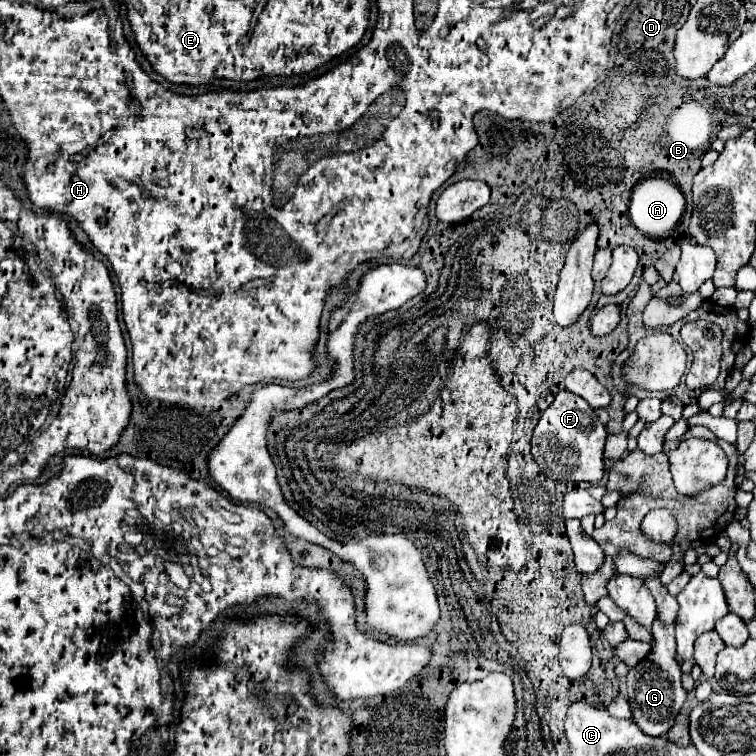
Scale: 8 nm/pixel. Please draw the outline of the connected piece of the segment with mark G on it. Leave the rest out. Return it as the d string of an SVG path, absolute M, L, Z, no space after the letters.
M652 576L652 578L646 578L644 580L648 590L652 592L656 604L658 604L658 622L652 624L652 634L654 634L654 640L652 640L652 652L646 660L642 660L638 666L630 668L628 672L628 678L626 678L626 692L628 692L628 700L630 700L630 706L632 706L632 712L634 712L634 722L642 728L644 734L648 736L662 736L666 734L674 722L676 722L676 716L686 700L686 690L682 688L682 682L680 682L680 666L678 662L674 660L674 654L676 654L676 642L674 642L674 628L672 628L672 620L676 618L676 612L678 612L678 602L674 596L668 594L666 586L660 584L658 576Z

